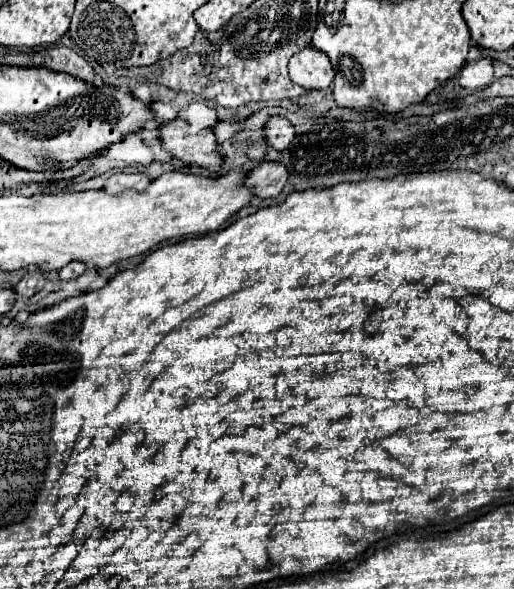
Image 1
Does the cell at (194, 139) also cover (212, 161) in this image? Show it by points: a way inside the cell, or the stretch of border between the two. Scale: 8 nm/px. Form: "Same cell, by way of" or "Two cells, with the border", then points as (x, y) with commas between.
Same cell, by way of (203, 158)

